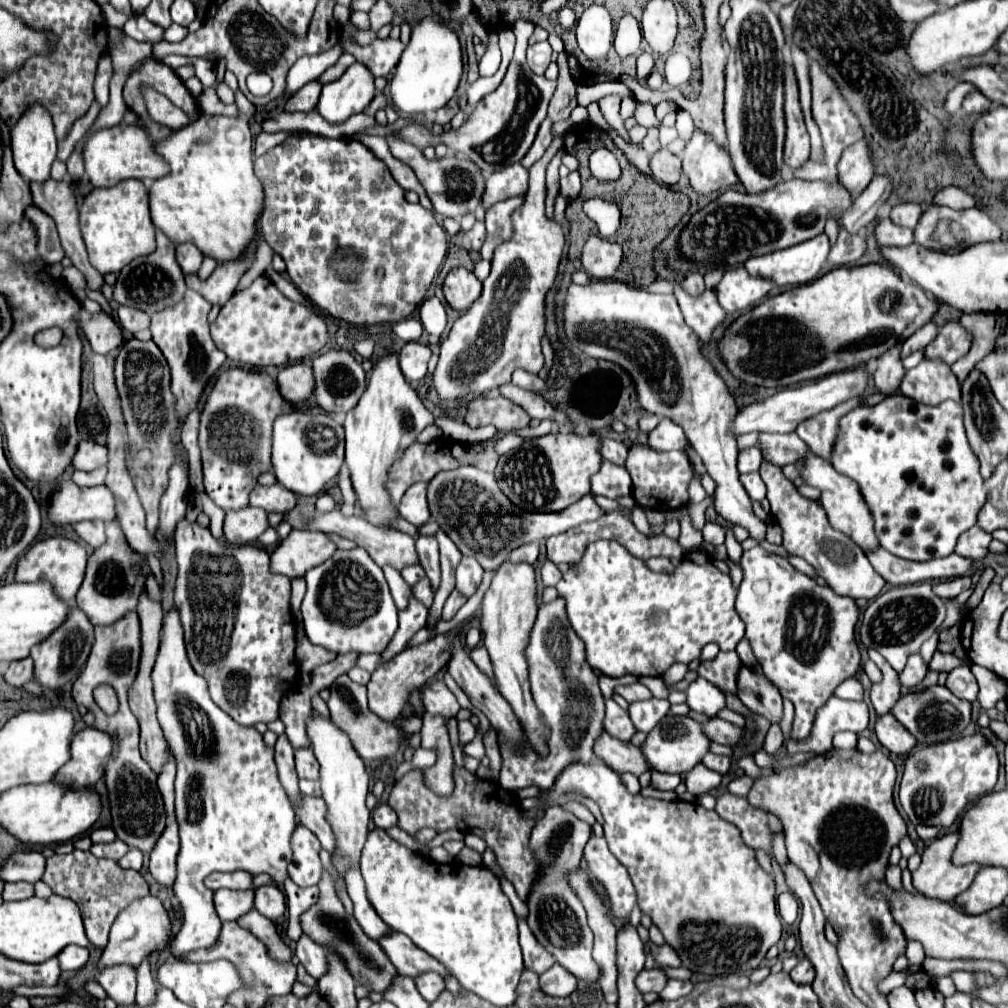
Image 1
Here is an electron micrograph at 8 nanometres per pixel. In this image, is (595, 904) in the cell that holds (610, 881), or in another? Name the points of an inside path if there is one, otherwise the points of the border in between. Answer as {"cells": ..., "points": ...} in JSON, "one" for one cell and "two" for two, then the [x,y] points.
{"cells":"two","points":[[601,893],[604,895],[607,903],[609,903],[610,914],[612,914],[612,918],[615,922],[615,925],[617,925],[617,927],[619,928]]}

